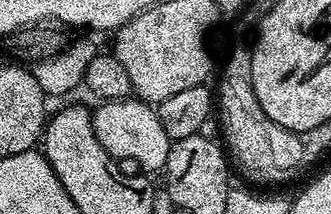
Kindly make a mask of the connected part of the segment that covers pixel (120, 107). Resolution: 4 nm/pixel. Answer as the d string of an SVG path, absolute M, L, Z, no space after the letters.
M133 96L113 102L100 102L97 107L92 110L92 127L96 139L102 144L102 148L106 148L111 158L129 158L130 161L137 162L141 166L137 167L144 172L163 171L173 141L166 136L166 128L162 128L159 113L149 103Z

